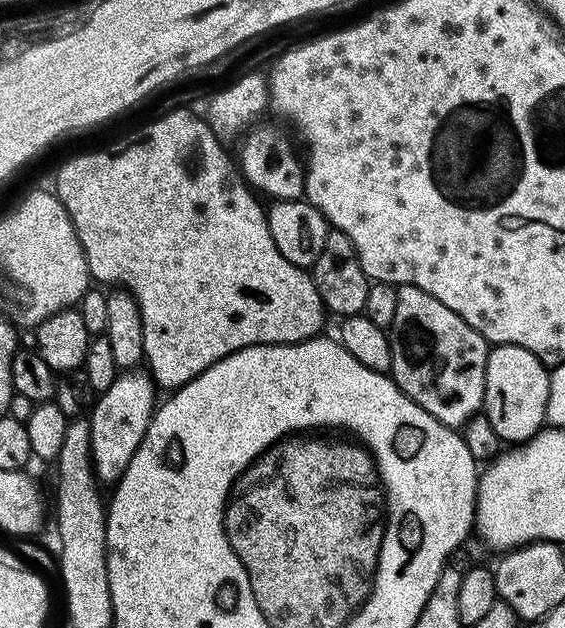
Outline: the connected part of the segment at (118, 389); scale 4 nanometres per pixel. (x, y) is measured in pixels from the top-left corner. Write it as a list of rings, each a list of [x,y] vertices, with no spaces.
[[[134,368],[128,372],[118,373],[111,388],[107,388],[107,392],[100,394],[92,403],[90,424],[92,458],[96,476],[102,483],[118,482],[125,473],[131,456],[135,456],[147,432],[149,421],[153,418],[155,409],[153,390],[155,391],[155,383],[152,377],[144,369]]]

